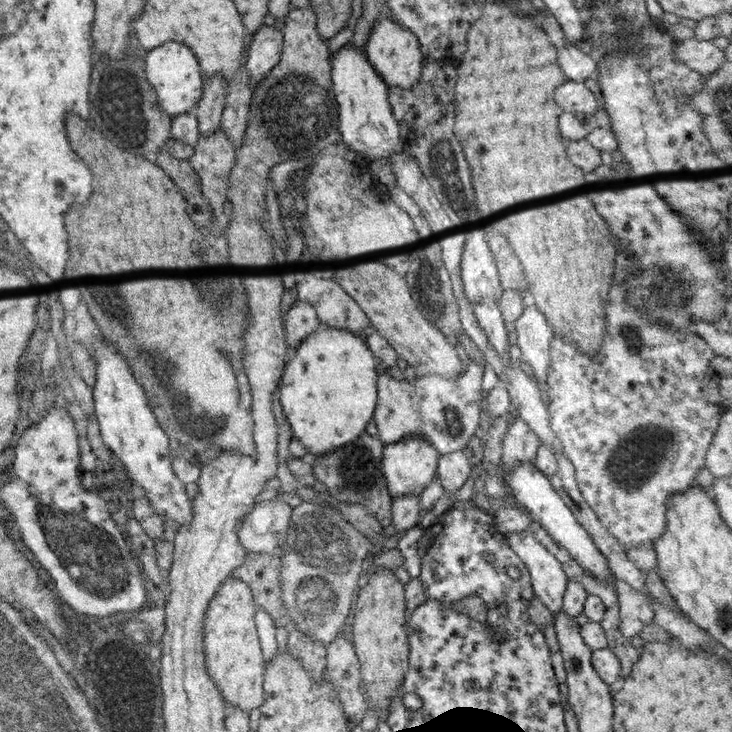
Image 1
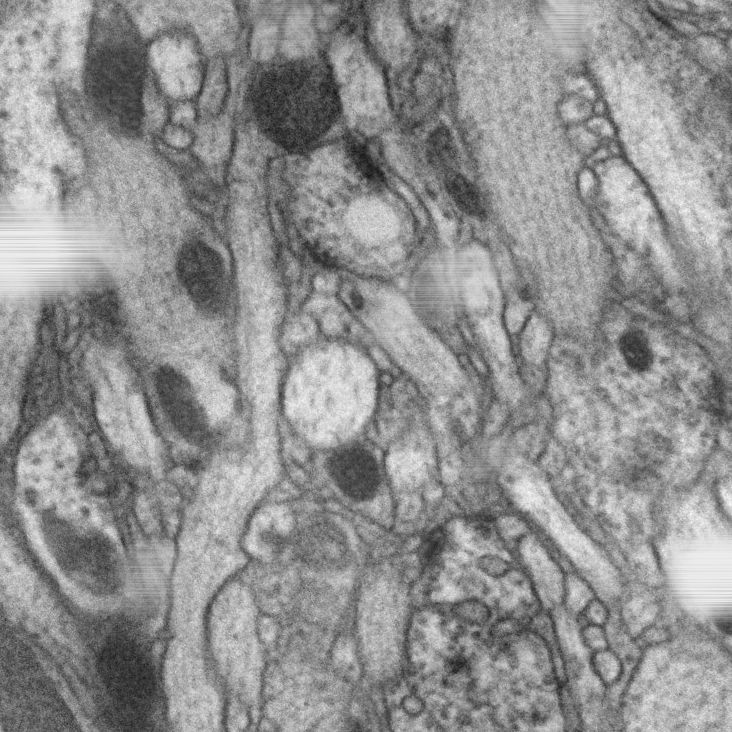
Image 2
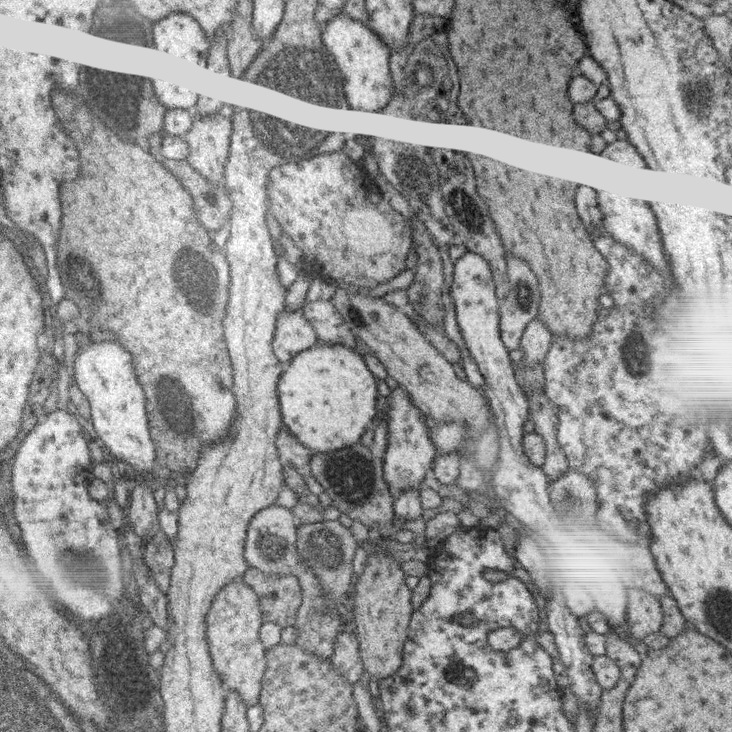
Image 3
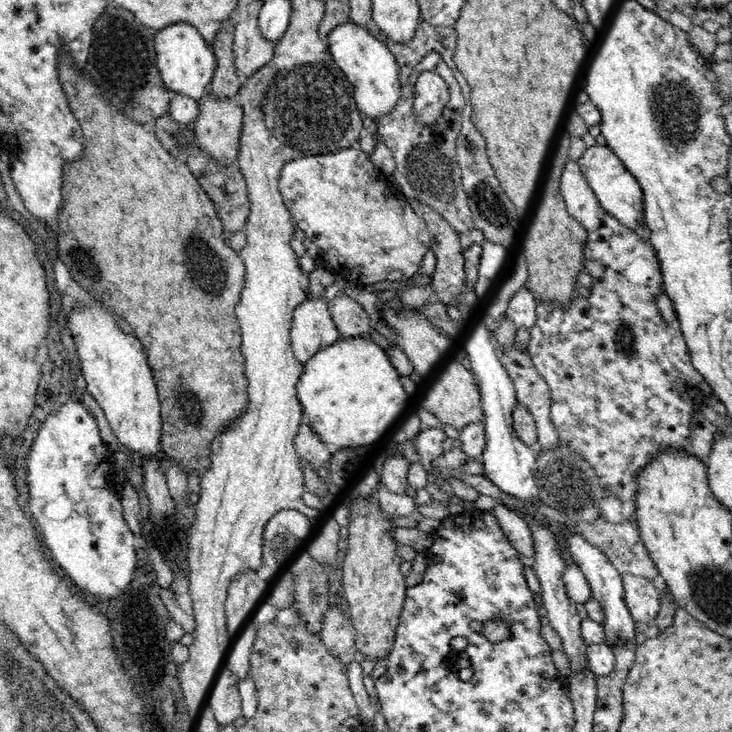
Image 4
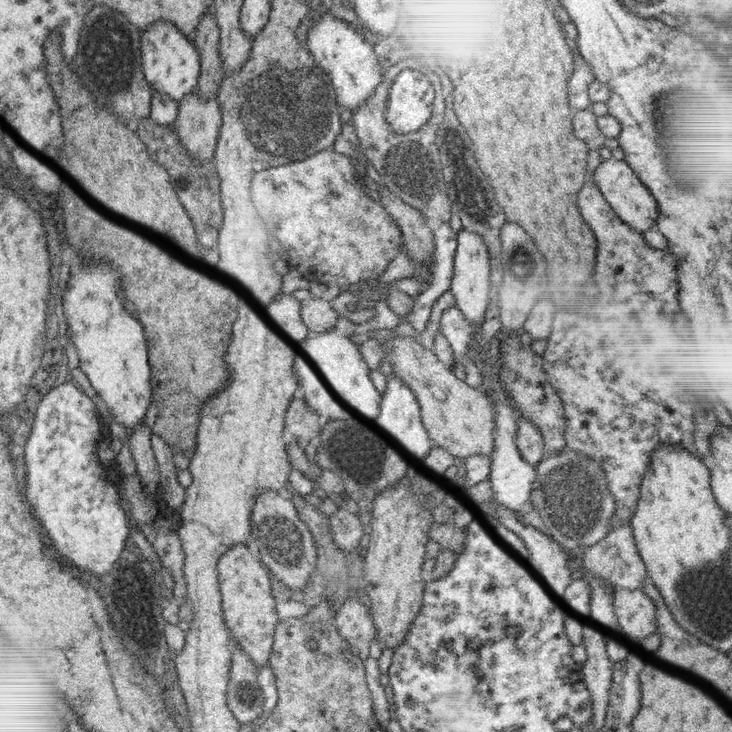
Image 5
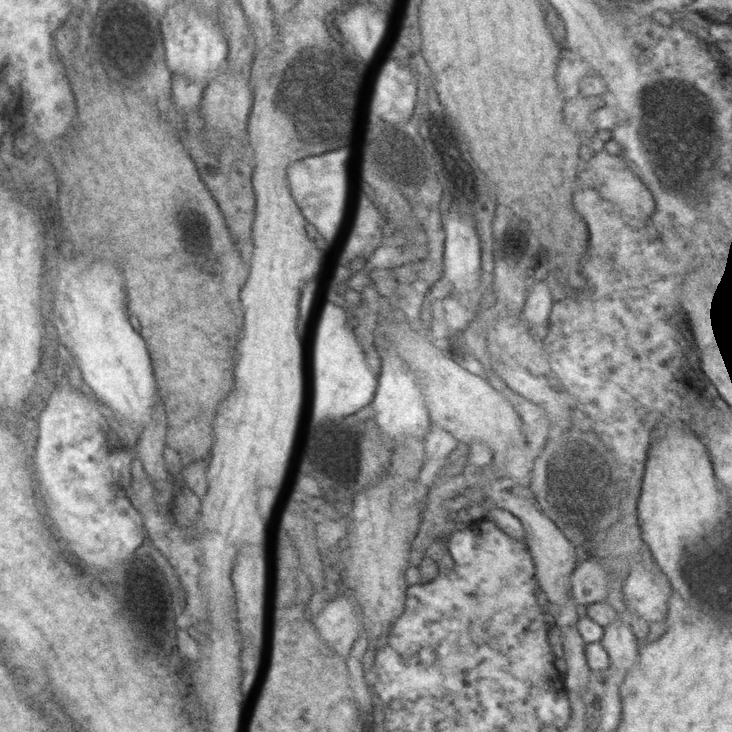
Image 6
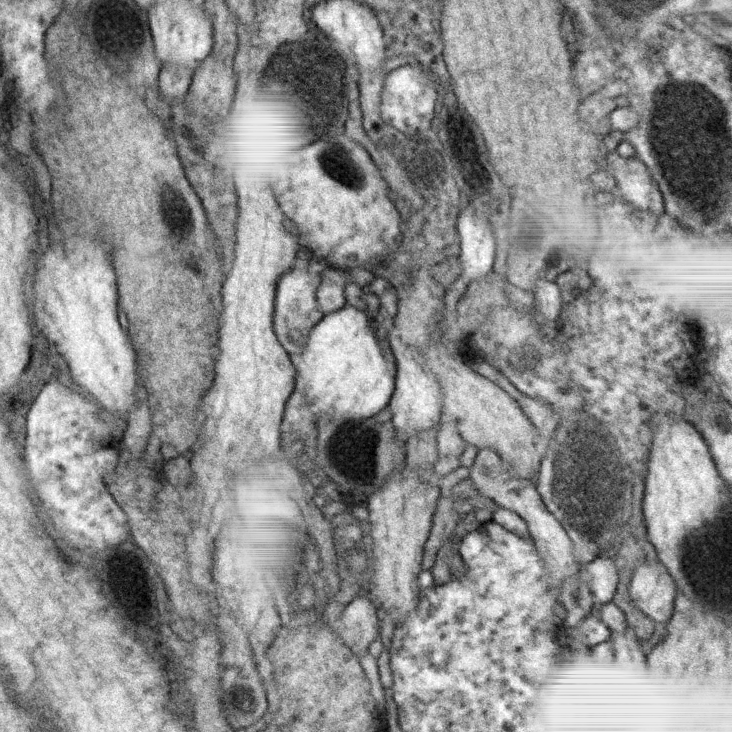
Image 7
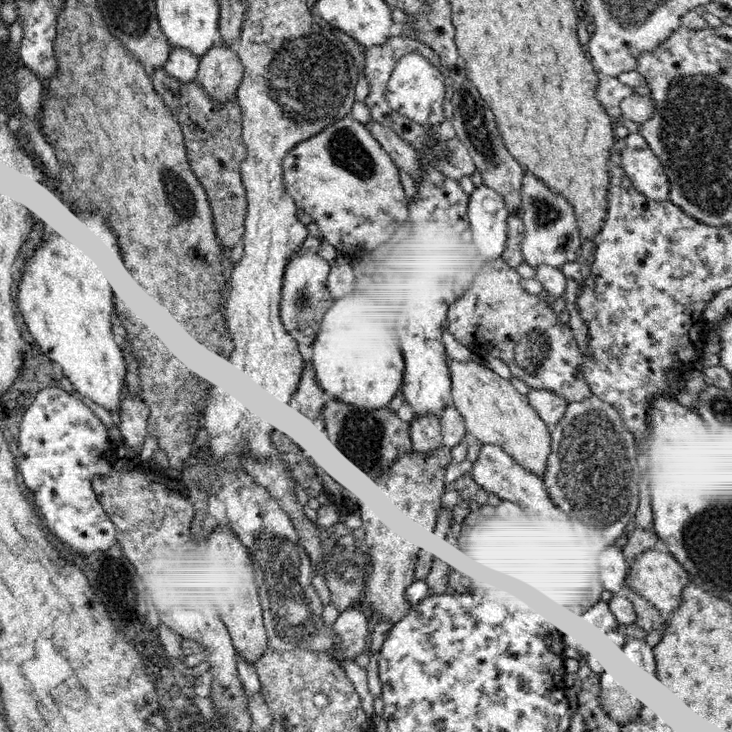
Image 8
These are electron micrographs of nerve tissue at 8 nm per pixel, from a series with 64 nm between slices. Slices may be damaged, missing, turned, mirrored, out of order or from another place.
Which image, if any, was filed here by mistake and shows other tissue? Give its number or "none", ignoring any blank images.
none

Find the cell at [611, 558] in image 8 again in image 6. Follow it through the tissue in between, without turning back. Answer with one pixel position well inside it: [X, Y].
[588, 580]

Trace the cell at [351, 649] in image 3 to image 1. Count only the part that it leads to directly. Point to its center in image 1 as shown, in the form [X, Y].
[343, 669]

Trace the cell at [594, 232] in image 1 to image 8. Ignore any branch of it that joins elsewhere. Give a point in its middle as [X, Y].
[514, 13]

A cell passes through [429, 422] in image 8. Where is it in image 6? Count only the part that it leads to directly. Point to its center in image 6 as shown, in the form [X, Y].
[408, 456]

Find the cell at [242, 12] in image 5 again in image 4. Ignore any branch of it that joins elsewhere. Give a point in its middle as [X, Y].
[272, 19]

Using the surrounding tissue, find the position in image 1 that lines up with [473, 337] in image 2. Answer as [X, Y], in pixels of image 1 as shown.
[471, 325]

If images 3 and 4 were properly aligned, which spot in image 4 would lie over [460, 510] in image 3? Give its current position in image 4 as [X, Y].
[447, 491]

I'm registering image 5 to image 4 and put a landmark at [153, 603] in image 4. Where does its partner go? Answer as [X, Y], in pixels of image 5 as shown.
[145, 589]

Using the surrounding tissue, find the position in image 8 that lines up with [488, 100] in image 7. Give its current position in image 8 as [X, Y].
[500, 84]

